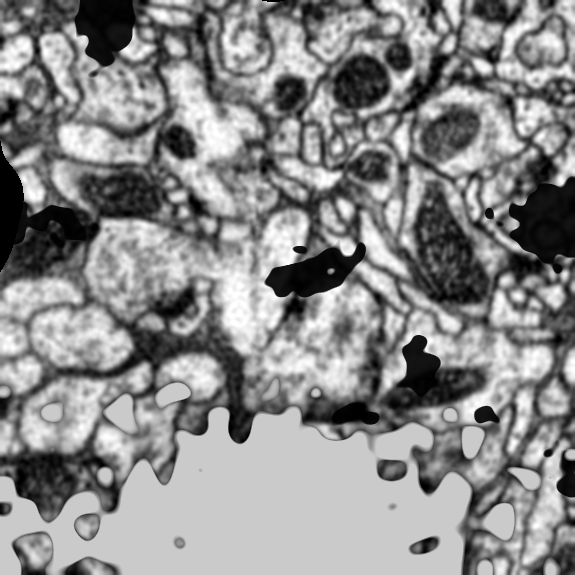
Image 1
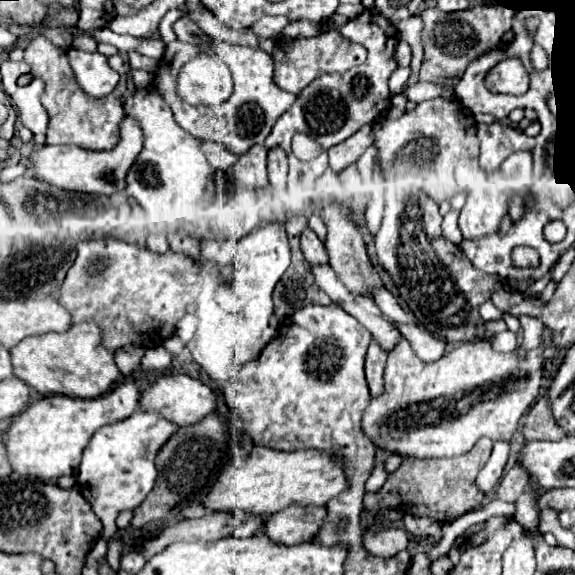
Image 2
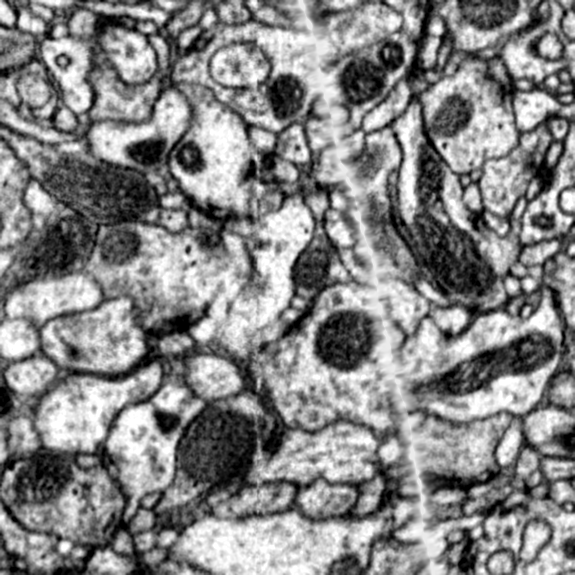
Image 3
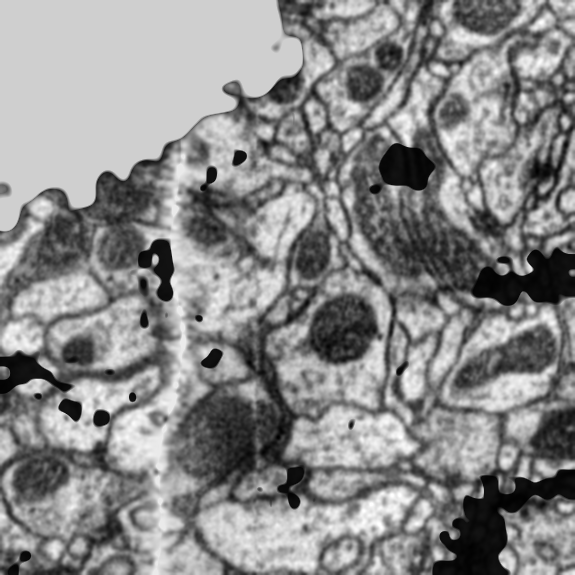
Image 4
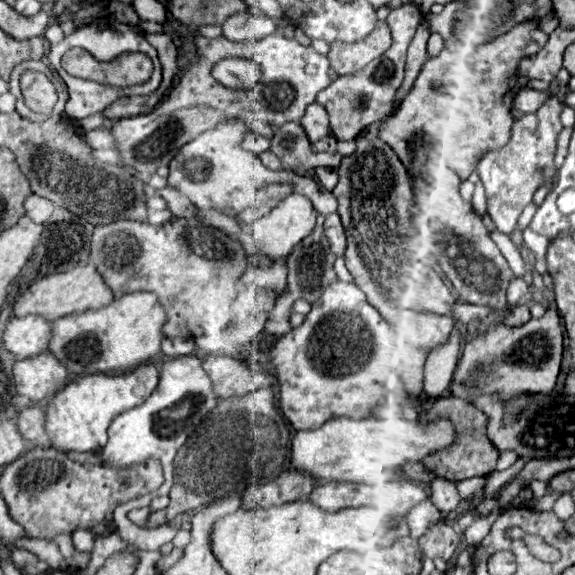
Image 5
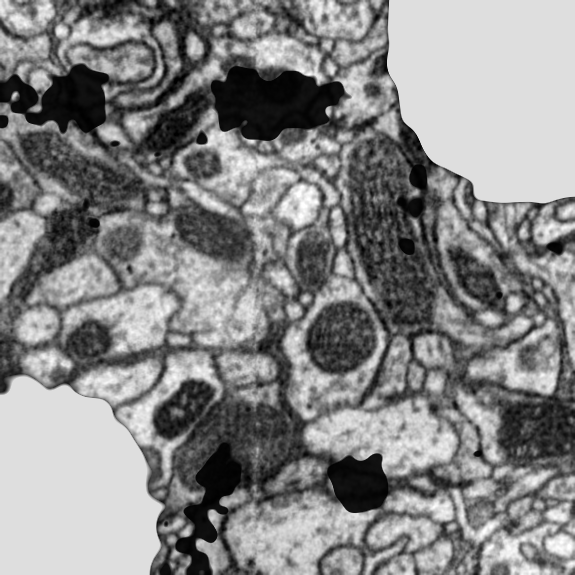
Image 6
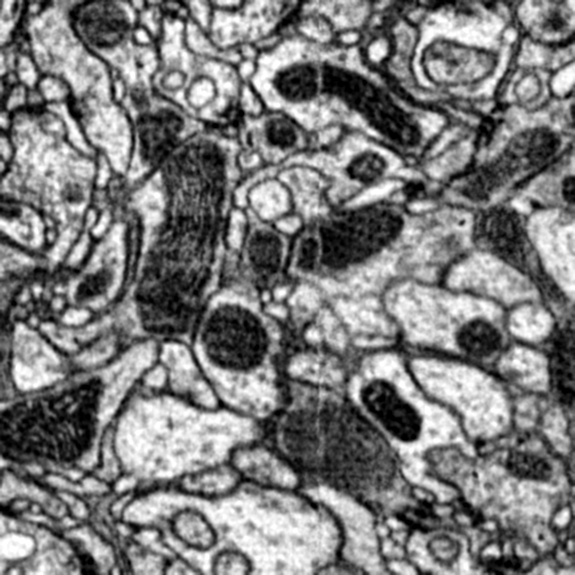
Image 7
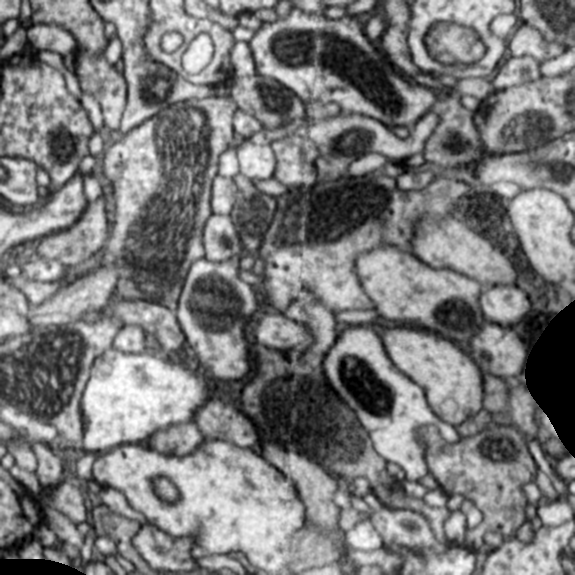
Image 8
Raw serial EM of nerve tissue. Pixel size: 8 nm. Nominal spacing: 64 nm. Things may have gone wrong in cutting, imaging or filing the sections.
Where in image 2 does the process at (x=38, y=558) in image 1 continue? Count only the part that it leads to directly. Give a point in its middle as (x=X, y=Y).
(x=21, y=574)

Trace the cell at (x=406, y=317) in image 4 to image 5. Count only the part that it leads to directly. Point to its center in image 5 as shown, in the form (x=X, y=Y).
(x=431, y=332)

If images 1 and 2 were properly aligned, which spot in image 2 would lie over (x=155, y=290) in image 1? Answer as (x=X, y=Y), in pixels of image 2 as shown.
(x=134, y=316)

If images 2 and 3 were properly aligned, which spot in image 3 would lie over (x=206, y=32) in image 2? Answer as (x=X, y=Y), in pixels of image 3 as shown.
(x=244, y=10)

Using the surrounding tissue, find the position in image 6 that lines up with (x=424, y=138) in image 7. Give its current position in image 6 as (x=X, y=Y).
(x=150, y=138)

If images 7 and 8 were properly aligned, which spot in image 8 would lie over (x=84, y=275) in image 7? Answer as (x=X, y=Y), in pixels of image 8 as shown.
(x=69, y=229)

